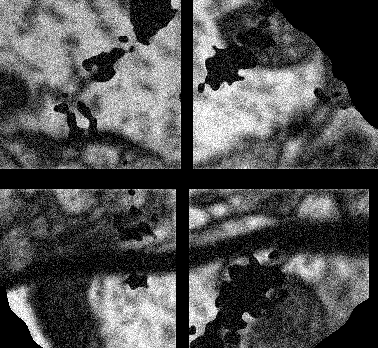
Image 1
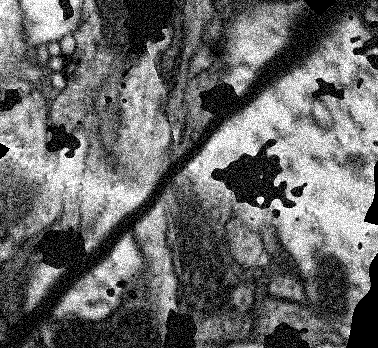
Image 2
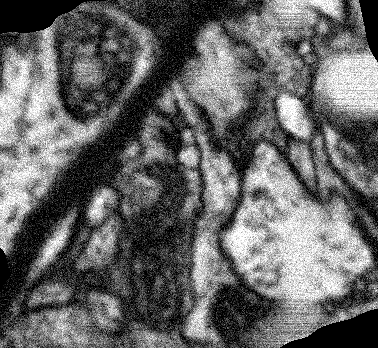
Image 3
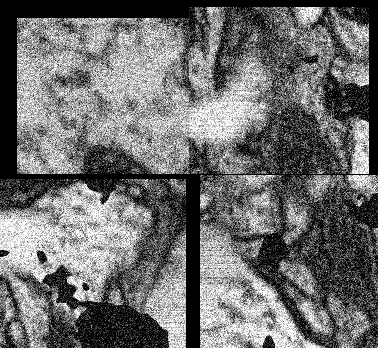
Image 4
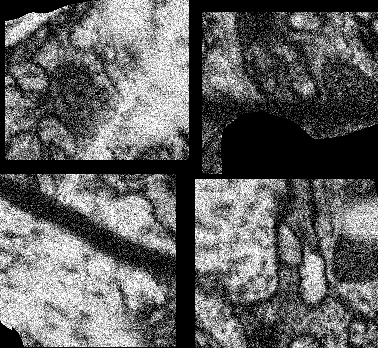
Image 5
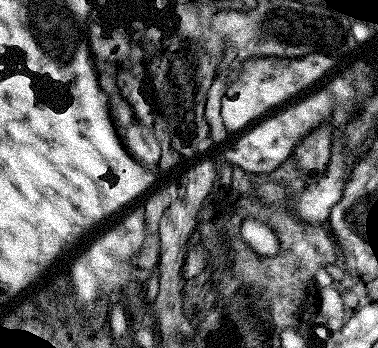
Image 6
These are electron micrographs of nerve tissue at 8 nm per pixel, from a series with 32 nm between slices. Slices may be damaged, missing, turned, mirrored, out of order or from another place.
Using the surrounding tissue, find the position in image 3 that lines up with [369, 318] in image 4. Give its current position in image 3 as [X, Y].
[164, 191]

